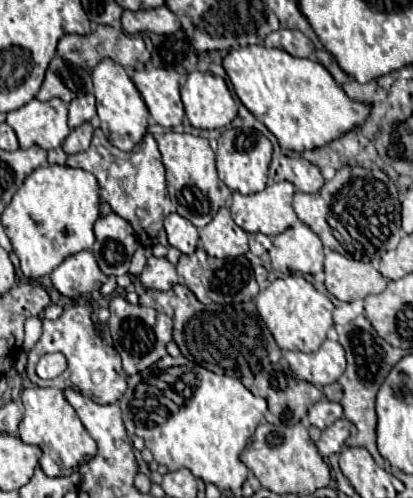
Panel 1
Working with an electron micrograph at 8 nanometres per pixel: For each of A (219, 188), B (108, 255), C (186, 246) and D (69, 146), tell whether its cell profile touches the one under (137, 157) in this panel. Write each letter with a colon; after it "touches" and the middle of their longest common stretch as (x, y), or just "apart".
A: touches (165, 181)
B: touches (129, 224)
C: touches (164, 228)
D: touches (88, 146)

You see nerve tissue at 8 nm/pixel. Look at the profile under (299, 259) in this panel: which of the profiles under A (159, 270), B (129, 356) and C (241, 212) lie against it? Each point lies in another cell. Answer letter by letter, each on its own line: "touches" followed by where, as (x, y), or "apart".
A: apart
B: apart
C: touches (285, 229)

